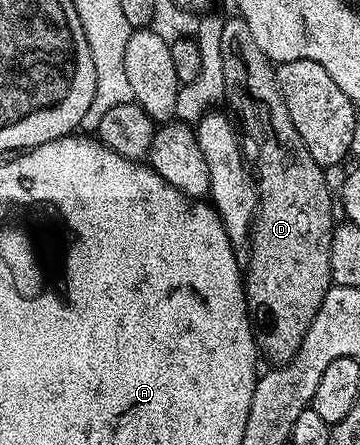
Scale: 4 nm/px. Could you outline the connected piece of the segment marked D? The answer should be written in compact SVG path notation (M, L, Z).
M239 16L226 18L222 24L220 32L220 76L222 77L222 89L225 97L230 98L230 102L234 105L234 110L238 113L236 117L236 126L240 131L241 141L244 143L245 149L242 151L243 164L246 175L252 180L254 191L254 212L250 220L247 231L247 244L244 249L243 265L246 276L244 278L244 288L246 289L246 301L250 308L250 321L254 323L254 348L258 351L263 359L270 361L271 367L277 368L285 366L290 358L296 352L296 348L300 346L304 338L304 332L308 328L308 324L312 322L312 316L316 316L316 308L320 304L320 300L324 296L324 292L330 286L332 281L330 276L330 265L328 264L328 228L330 227L330 216L332 213L332 205L326 199L326 174L323 163L318 162L312 156L312 152L308 152L308 148L304 144L304 140L296 132L296 124L292 124L292 116L288 116L288 108L284 108L284 100L280 96L280 92L276 88L276 80L274 79L274 63L271 58L264 54L263 49L255 41L252 36L251 29L244 19Z

